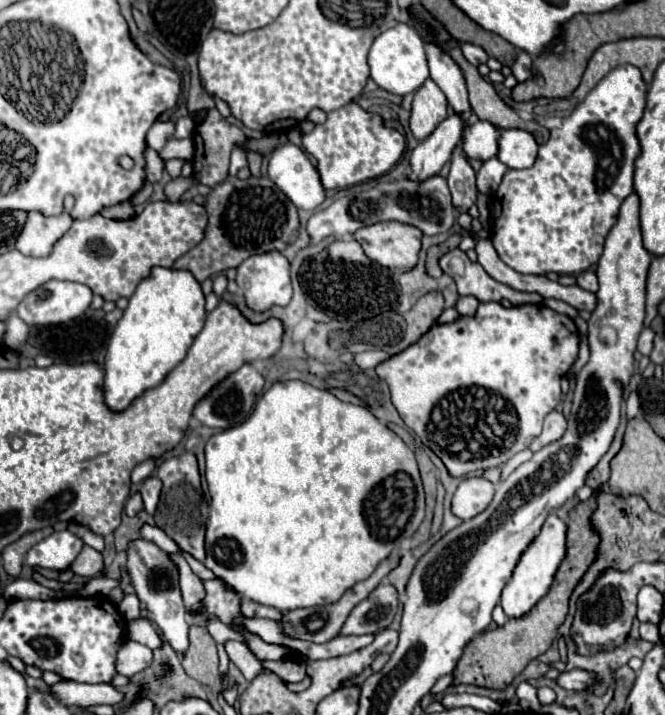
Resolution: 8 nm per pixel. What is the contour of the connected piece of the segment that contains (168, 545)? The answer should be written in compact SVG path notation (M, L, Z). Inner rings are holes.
M143 525L141 533L143 533L143 537L145 537L147 541L155 543L159 549L163 549L163 551L167 551L167 553L179 553L179 551L177 551L177 545L173 543L173 539L169 539L169 537L165 535L165 531L161 531L159 527Z

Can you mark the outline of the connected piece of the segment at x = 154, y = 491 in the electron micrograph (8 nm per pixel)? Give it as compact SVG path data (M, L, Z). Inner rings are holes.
M151 475L149 479L145 479L141 485L139 485L139 491L143 495L143 503L145 503L145 511L147 513L155 513L157 509L157 503L159 503L159 495L161 495L161 481Z

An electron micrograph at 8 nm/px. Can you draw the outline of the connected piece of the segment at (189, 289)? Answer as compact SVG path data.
M155 267L149 279L143 279L129 299L129 307L115 325L107 355L103 399L109 411L125 411L145 391L155 389L173 371L191 347L205 323L205 297L201 285L189 271Z

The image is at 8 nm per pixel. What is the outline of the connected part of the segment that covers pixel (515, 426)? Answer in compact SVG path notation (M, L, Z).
M481 303L473 317L461 317L459 321L447 323L447 325L433 325L417 343L413 343L411 347L407 347L405 351L401 351L397 355L393 355L391 359L383 361L381 365L375 367L375 371L389 385L393 405L397 407L397 411L399 411L401 419L405 421L405 425L409 429L413 429L415 435L423 441L423 445L427 445L445 463L451 477L463 477L463 475L473 473L473 471L499 467L499 465L507 463L515 453L519 453L519 451L523 451L531 445L531 441L541 433L543 419L561 401L559 383L565 377L565 373L569 371L569 367L573 365L573 361L577 359L577 349L579 349L577 327L567 315L561 315L561 313L557 313L557 311L553 311L545 305L517 305L517 307L505 309L499 303Z

